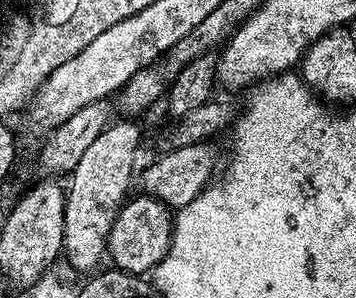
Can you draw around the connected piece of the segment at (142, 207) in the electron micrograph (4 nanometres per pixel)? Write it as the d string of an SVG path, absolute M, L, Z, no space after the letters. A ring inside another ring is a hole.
M133 195L120 207L120 213L114 218L114 226L108 235L107 259L113 260L121 272L135 276L151 273L166 258L172 245L173 213L170 208L161 204L156 198L145 195ZM136 196L136 197L135 197Z

